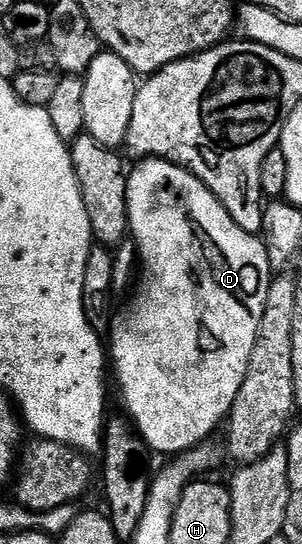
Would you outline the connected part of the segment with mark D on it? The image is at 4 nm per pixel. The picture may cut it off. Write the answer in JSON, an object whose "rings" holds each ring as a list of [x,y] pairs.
{"rings":[[[144,158],[140,164],[128,173],[128,226],[131,239],[136,245],[138,264],[142,271],[135,285],[136,297],[125,303],[124,316],[119,316],[120,324],[110,324],[110,364],[116,367],[116,380],[120,383],[120,396],[124,399],[123,411],[130,417],[131,423],[140,434],[141,440],[149,449],[156,452],[171,452],[177,454],[201,445],[209,439],[216,427],[225,423],[226,417],[232,410],[232,403],[238,394],[239,388],[246,378],[247,366],[250,365],[250,356],[254,351],[255,338],[258,336],[259,323],[262,322],[263,310],[266,306],[267,292],[274,279],[272,272],[273,257],[268,255],[268,245],[256,234],[242,230],[234,218],[222,206],[218,197],[204,185],[200,179],[179,164],[172,164],[168,160]]]}

